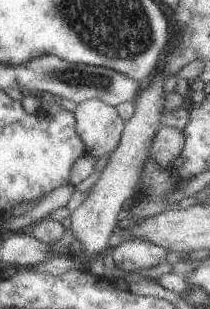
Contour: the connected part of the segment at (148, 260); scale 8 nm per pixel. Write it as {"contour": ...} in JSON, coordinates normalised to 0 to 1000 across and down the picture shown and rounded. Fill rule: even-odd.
{"contour":[[[614,767],[590,770],[533,806],[548,858],[590,877],[648,877],[781,848],[795,806],[719,780]]]}

